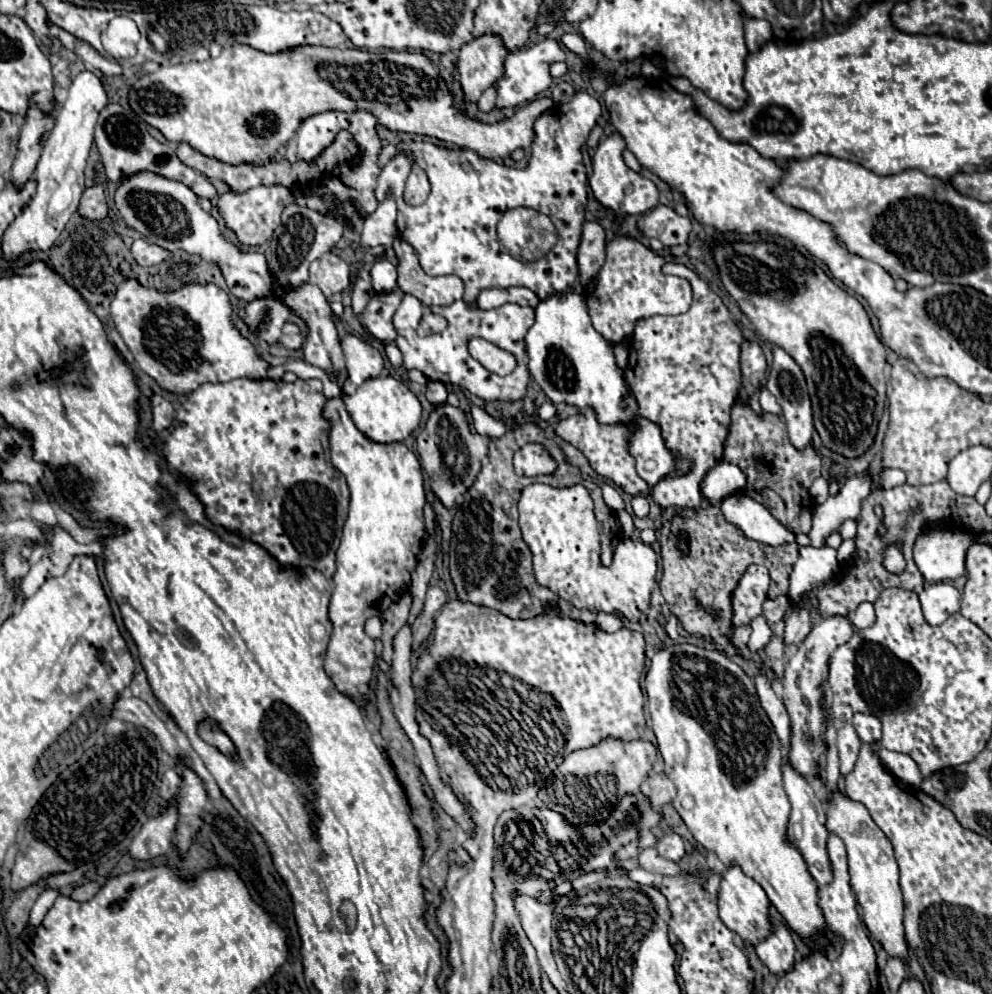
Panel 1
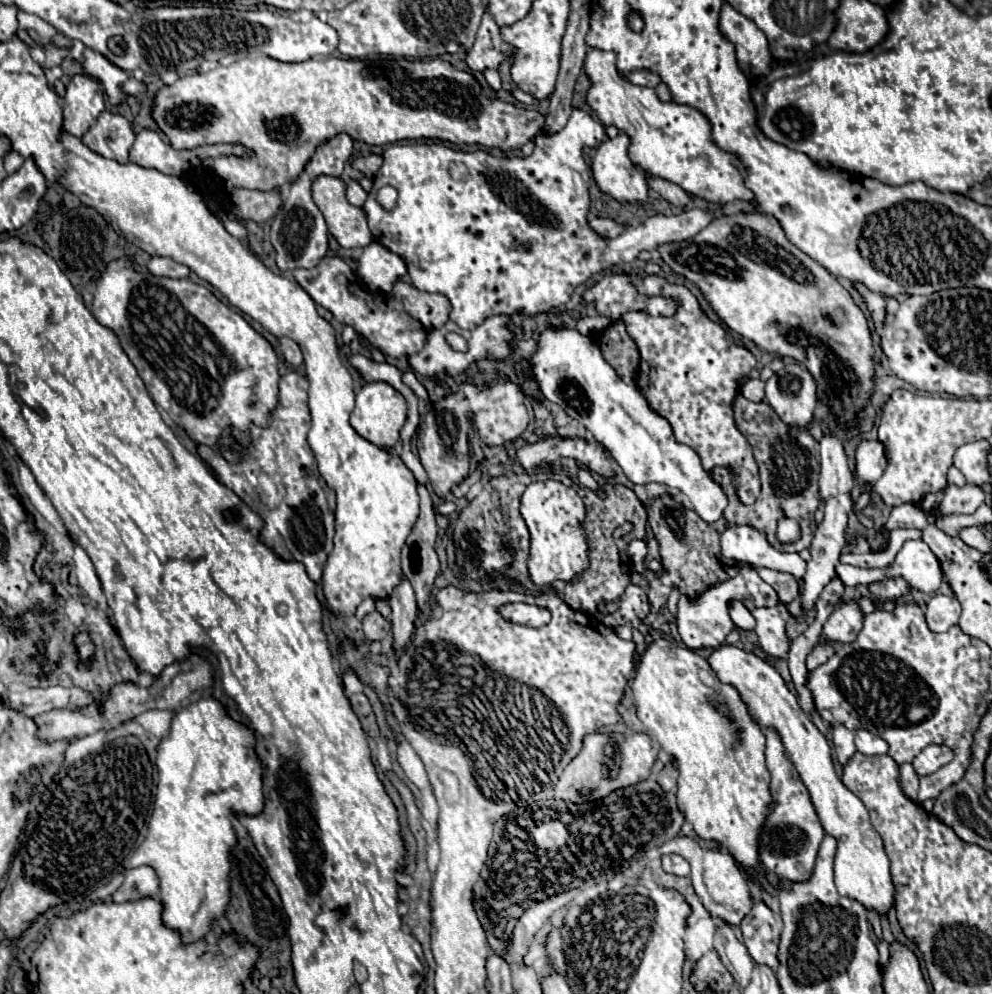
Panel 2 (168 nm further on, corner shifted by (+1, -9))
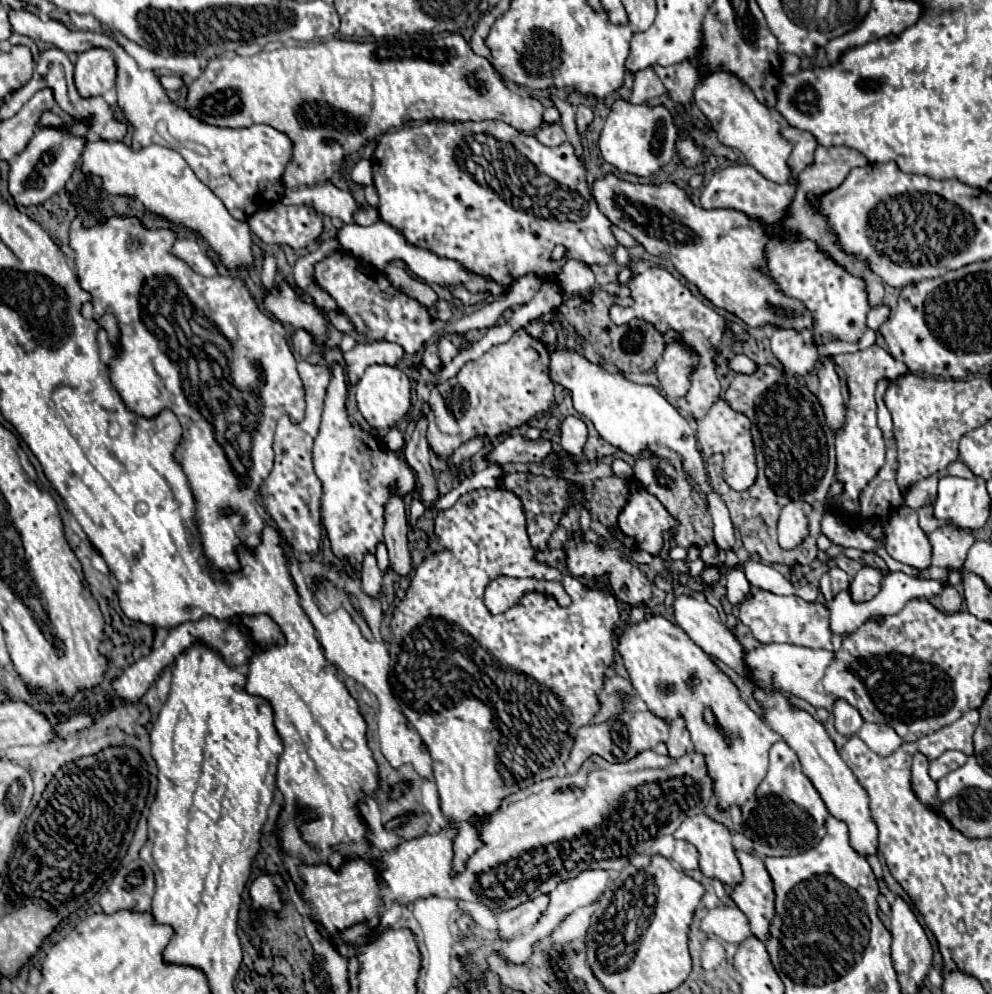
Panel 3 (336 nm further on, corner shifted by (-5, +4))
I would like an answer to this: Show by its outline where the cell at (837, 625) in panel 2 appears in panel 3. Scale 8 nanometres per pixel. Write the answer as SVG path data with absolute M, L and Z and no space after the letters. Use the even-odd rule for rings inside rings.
M862 566L850 584L850 596L856 604L872 600L880 592L882 572L876 566Z

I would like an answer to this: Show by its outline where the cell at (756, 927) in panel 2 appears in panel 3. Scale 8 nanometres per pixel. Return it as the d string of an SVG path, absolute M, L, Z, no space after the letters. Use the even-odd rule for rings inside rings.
M736 852L738 860L742 864L744 880L732 890L732 898L736 906L746 914L750 920L752 934L766 942L770 938L770 922L774 918L774 890L772 890L772 878L768 870L764 868L762 860L754 854Z

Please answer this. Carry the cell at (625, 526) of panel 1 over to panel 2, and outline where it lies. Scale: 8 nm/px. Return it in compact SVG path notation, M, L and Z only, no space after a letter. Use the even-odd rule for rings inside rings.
M634 540L629 543L627 552L633 563L643 562L648 554L647 545L642 540Z

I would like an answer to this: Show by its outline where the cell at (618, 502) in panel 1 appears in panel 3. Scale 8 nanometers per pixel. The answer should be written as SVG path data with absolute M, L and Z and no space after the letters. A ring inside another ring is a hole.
M566 416L560 424L560 444L562 448L572 454L572 456L580 456L582 454L582 448L586 444L586 436L588 436L588 430L586 430L586 424L576 418L576 416Z

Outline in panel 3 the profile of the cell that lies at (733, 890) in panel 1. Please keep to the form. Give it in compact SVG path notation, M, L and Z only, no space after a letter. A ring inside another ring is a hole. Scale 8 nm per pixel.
M698 814L698 816L684 820L680 824L680 828L674 832L674 838L686 840L686 842L696 846L696 850L700 854L700 872L704 876L708 876L712 880L720 880L722 884L728 884L728 886L736 886L742 882L742 868L740 868L740 862L736 858L736 850L732 846L732 836L730 836L726 826L710 820L704 814Z

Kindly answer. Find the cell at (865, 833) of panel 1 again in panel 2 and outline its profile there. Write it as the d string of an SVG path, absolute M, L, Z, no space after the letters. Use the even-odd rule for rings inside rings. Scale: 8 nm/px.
M720 645L712 649L712 653L708 655L708 663L722 683L732 685L738 691L738 695L750 709L750 717L764 731L774 729L780 735L786 759L792 761L802 783L806 785L824 831L836 837L838 841L836 863L834 863L834 877L838 891L844 897L856 899L864 907L874 909L876 913L888 913L888 909L894 903L894 883L890 875L890 861L884 853L882 837L872 827L864 803L848 787L844 787L844 783L836 775L832 763L832 751L826 737L818 731L812 719L800 709L798 699L788 691L780 673L764 659L734 645Z

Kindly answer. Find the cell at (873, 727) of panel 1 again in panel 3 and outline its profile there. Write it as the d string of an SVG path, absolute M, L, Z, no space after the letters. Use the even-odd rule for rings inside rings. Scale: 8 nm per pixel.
M864 722L858 736L868 744L870 750L874 750L880 756L892 754L904 742L892 728L888 728L886 724L876 724L876 722Z

